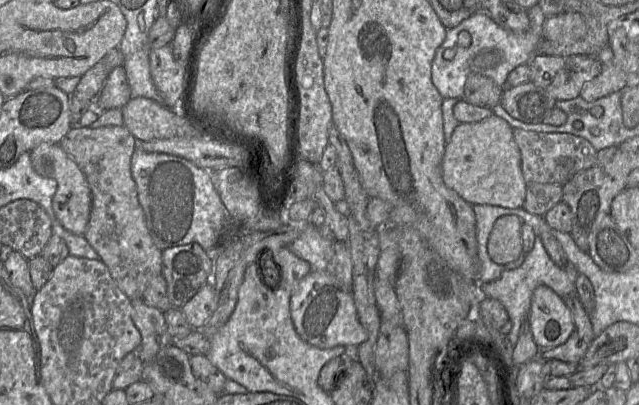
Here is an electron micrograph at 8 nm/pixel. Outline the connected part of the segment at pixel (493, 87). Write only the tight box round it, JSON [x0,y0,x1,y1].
[461,71,501,109]

